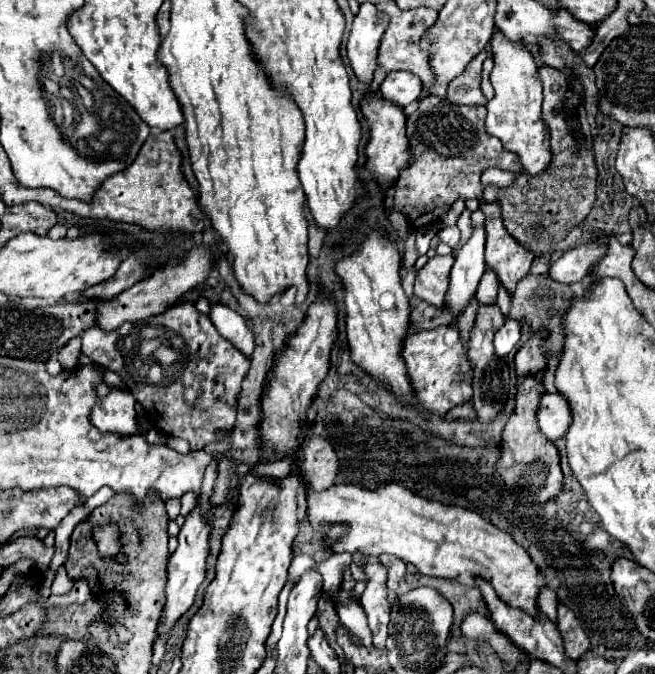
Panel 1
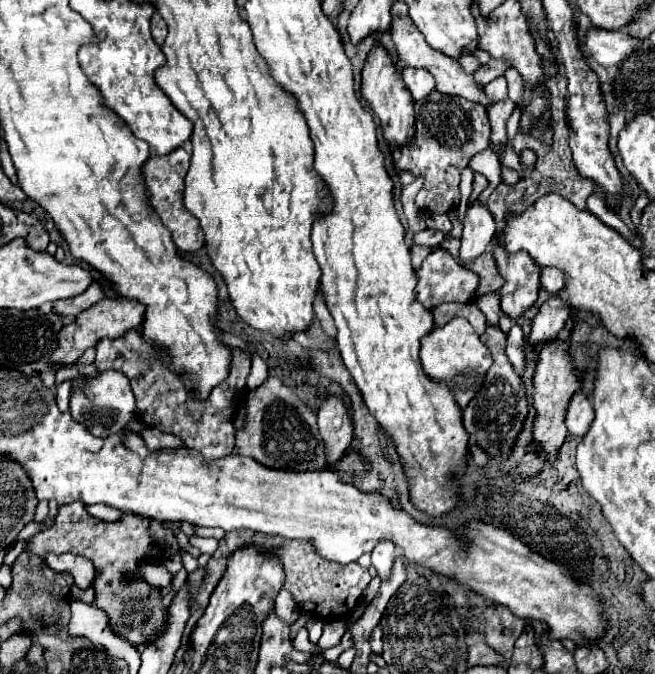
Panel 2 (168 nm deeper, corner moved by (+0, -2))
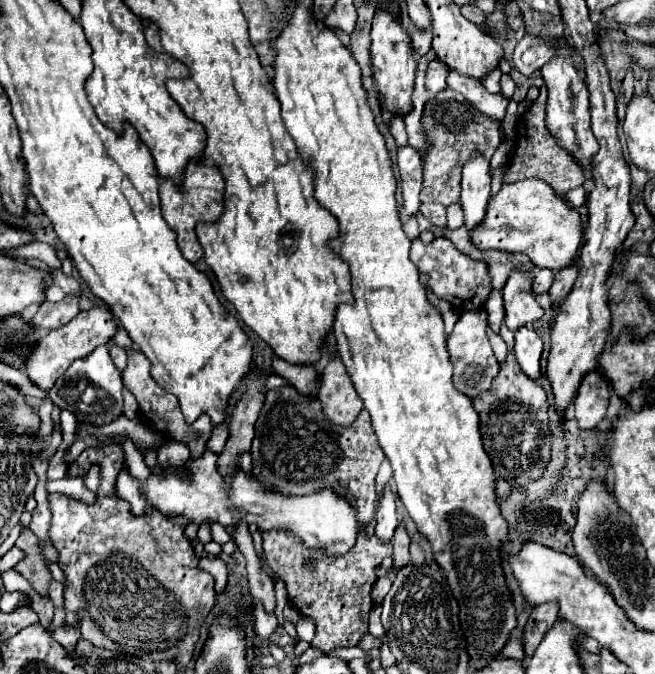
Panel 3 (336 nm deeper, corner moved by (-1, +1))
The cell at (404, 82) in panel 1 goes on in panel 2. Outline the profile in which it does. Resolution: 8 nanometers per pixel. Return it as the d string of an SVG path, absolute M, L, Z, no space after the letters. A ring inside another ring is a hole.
M404 68L402 80L416 102L422 102L436 88L434 76L424 68Z

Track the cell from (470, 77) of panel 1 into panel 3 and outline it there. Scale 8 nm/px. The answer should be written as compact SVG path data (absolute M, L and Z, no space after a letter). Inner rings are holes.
M525 35L513 51L513 65L517 67L519 73L533 75L543 63L547 63L547 59L551 59L551 55L553 55L551 43L537 39L533 35Z

